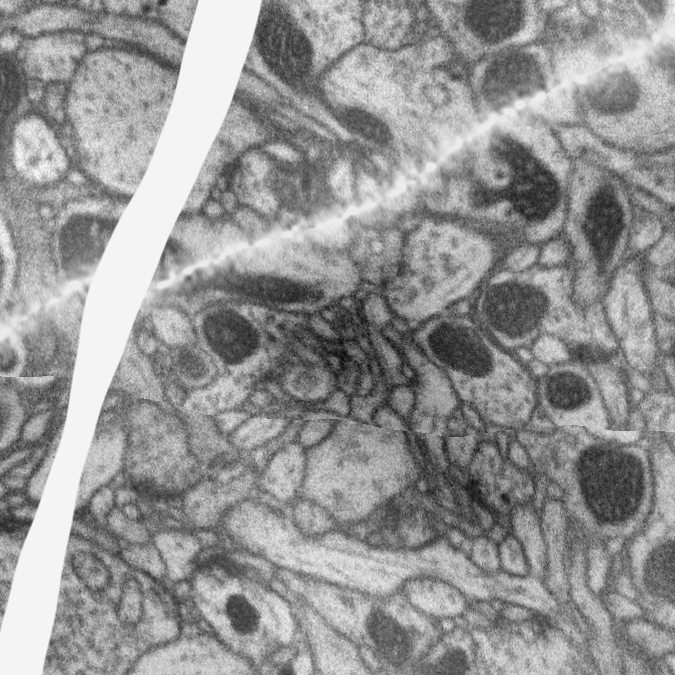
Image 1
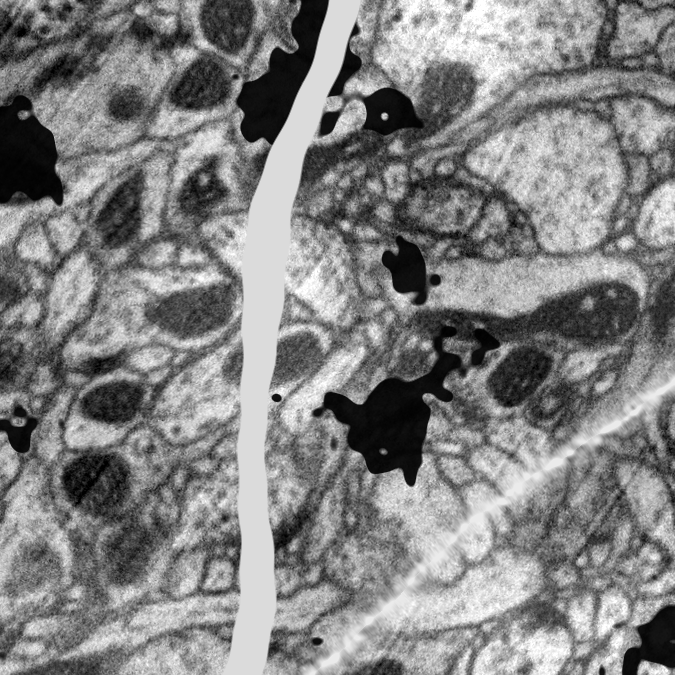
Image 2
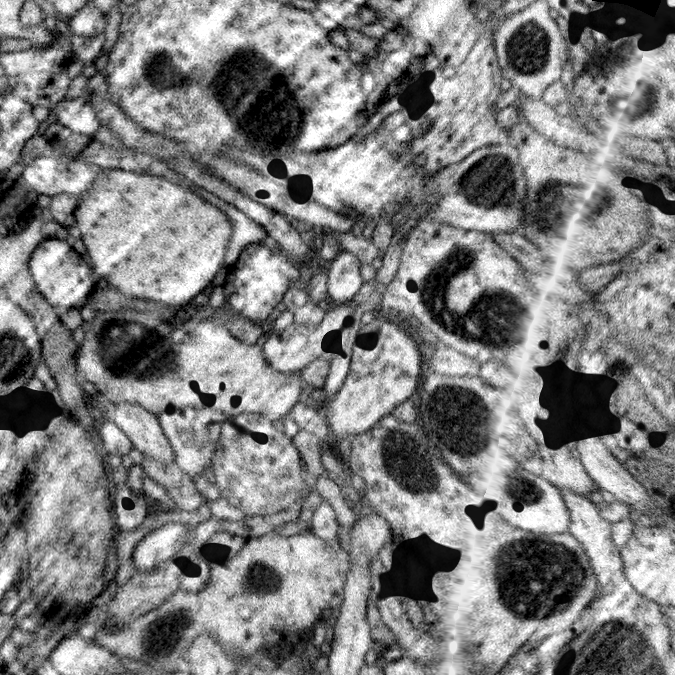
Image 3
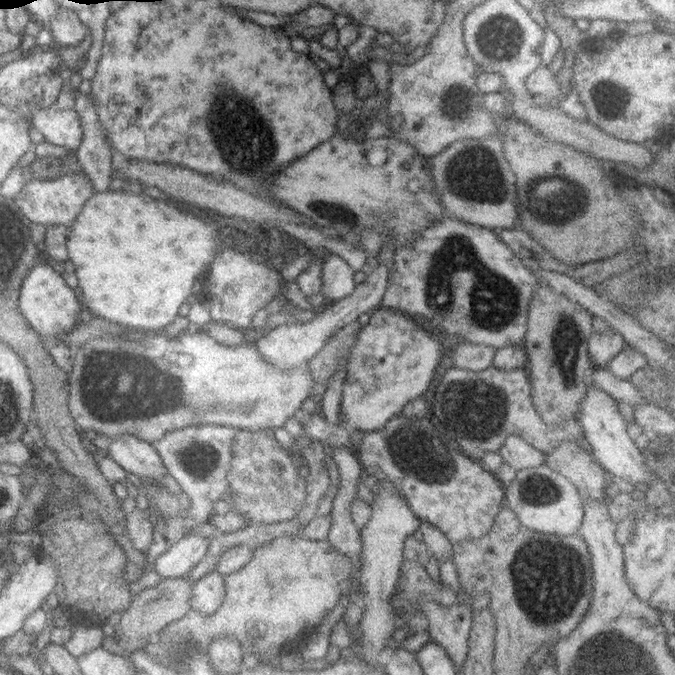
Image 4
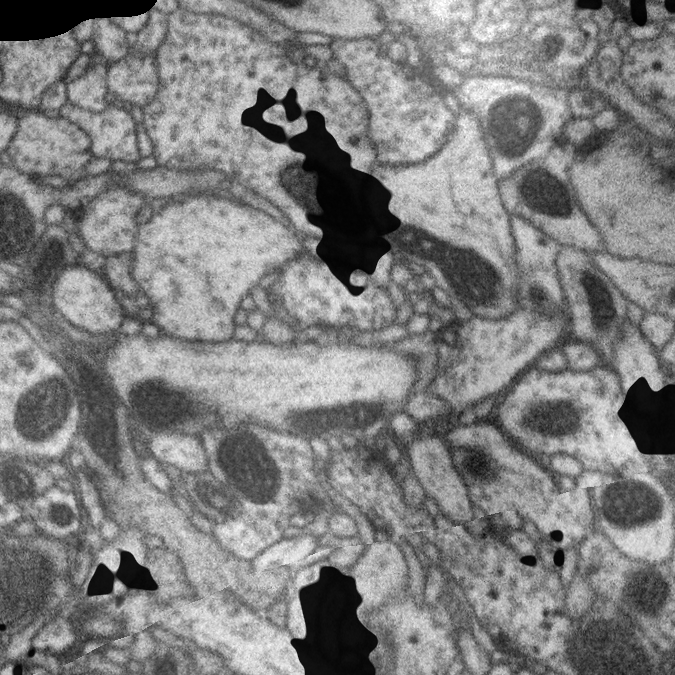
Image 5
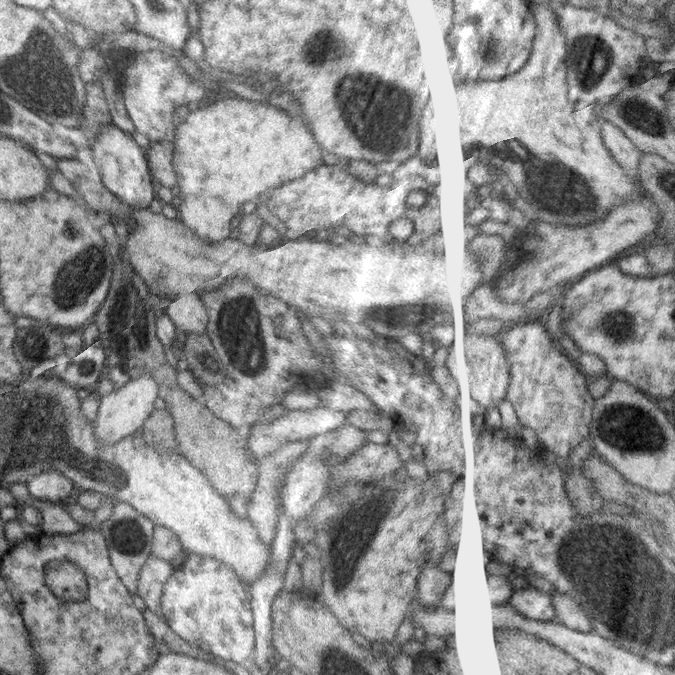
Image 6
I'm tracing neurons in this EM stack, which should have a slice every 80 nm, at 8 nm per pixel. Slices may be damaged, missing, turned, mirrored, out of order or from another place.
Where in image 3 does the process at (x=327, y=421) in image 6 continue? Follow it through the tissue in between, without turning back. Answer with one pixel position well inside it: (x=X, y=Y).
(x=158, y=548)

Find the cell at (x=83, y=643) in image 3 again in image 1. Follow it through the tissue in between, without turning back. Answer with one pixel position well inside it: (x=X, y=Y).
(x=178, y=547)

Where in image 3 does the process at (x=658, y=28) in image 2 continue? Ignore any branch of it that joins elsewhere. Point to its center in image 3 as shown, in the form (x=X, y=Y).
(x=75, y=114)

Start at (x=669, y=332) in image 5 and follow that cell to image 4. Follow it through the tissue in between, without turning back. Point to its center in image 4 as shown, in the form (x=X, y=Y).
(x=603, y=347)

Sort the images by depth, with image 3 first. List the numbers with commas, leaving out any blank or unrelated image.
3, 4, 1, 2, 5, 6

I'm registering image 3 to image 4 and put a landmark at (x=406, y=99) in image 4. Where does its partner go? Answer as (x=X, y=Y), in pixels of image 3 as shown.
(x=443, y=110)

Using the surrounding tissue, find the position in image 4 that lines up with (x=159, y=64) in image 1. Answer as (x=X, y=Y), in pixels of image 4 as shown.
(x=177, y=203)

